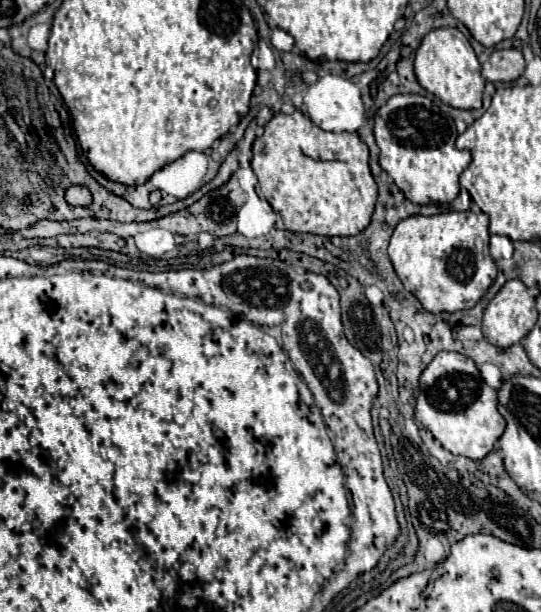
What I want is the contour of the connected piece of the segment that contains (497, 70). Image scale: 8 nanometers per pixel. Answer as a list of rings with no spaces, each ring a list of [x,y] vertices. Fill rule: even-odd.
[[[518,49],[494,51],[482,65],[482,77],[488,81],[514,81],[524,73],[524,57]]]

